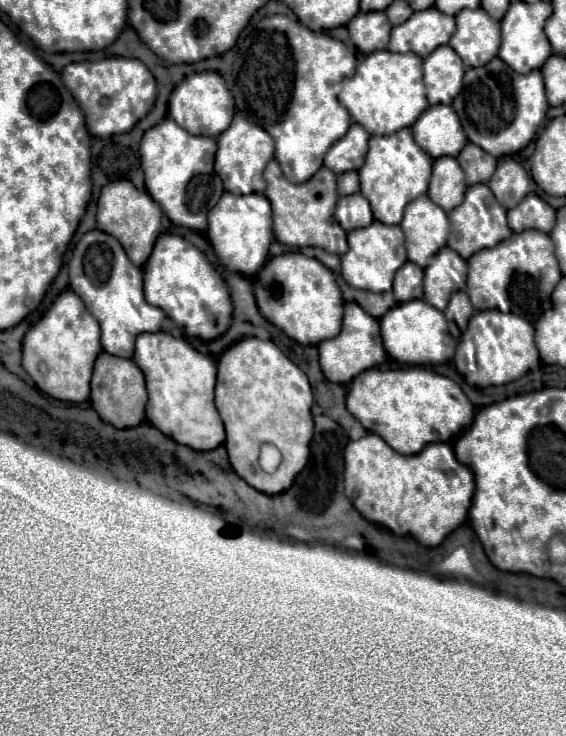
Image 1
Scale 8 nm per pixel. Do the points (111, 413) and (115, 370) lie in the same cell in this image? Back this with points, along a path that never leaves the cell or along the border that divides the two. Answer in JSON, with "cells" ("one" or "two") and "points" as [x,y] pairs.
{"cells":"one","points":[[118,380]]}

